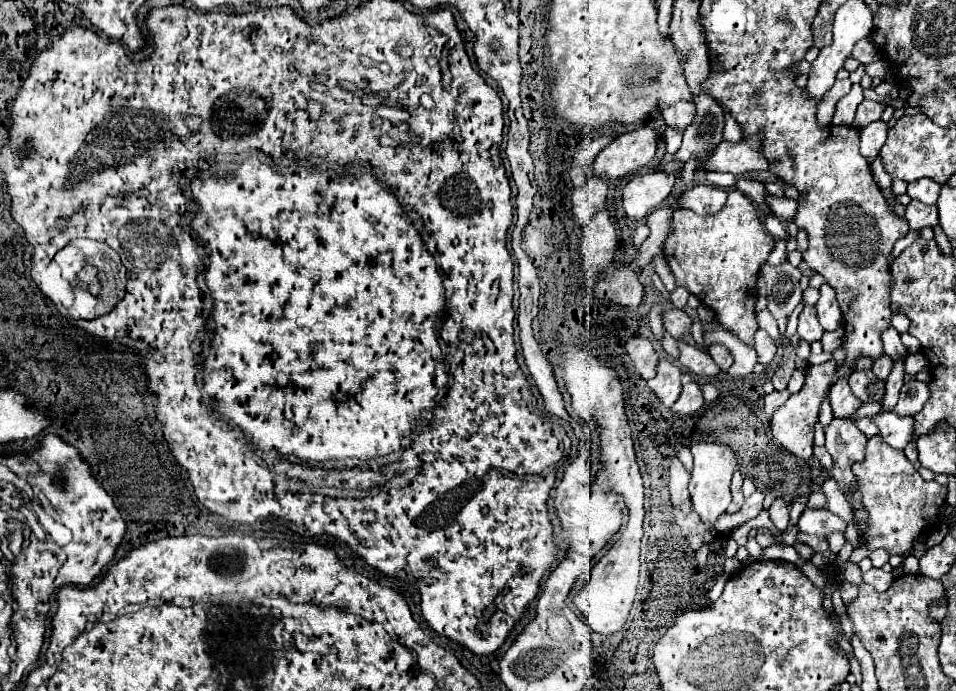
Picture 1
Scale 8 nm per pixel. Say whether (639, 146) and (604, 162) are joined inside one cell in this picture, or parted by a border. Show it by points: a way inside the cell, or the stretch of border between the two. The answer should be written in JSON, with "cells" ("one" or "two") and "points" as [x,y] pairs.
{"cells":"one","points":[[621,154]]}

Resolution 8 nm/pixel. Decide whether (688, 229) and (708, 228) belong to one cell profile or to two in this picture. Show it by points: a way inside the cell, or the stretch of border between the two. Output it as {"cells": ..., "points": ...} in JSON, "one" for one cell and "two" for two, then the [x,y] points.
{"cells":"one","points":[[697,222]]}

